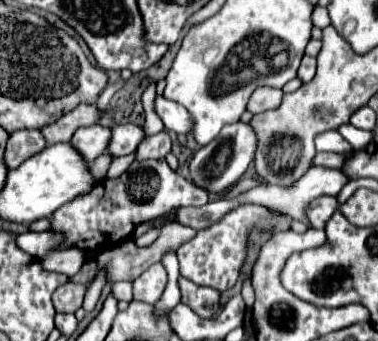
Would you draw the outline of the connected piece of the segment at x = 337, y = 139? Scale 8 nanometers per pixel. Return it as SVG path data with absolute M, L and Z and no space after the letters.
M325 131L315 137L317 151L331 151L331 153L349 153L353 147L337 133L337 131Z

